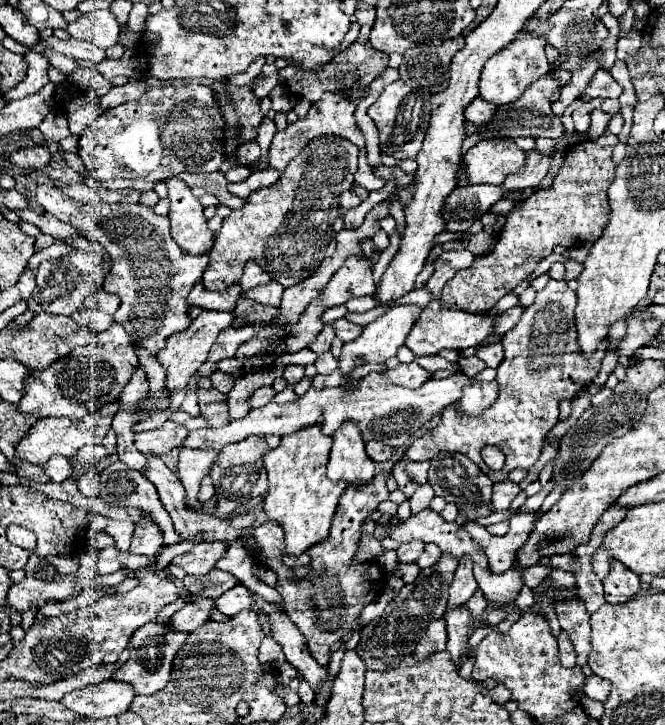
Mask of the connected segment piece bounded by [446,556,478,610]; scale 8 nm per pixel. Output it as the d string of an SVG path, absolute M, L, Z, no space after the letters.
M464 556L456 568L454 580L450 584L450 598L448 598L448 610L454 606L464 606L468 602L468 598L476 592L478 584L474 580L472 574L472 560L468 556Z

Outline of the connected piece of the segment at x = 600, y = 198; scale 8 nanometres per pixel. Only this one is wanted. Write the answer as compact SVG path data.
M608 130L596 140L584 140L576 144L554 180L554 184L542 192L526 198L520 208L514 208L506 218L496 246L490 254L476 256L470 270L460 270L446 282L440 292L440 302L452 310L464 312L488 312L508 292L512 292L540 260L552 254L556 246L572 248L578 242L594 242L604 232L610 218L608 186L614 180L612 148L618 144L618 136Z

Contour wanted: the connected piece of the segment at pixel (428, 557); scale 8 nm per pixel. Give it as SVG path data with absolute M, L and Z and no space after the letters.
M426 544L426 550L422 552L422 556L418 558L416 564L418 564L420 568L428 568L428 566L432 566L432 564L440 558L440 554L442 554L442 552L440 552L440 548L438 548L436 544Z

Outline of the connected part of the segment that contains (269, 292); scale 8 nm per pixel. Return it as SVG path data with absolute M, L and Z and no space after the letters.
M268 282L264 286L254 286L252 290L244 292L242 296L246 298L252 298L260 304L266 304L266 306L280 306L280 298L282 298L282 292L284 292L284 286L278 284L278 282Z

